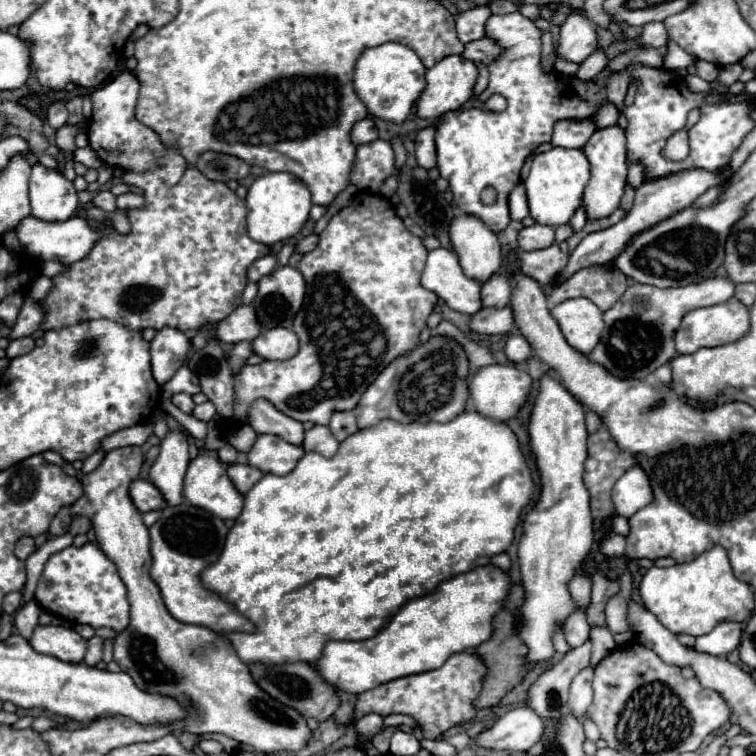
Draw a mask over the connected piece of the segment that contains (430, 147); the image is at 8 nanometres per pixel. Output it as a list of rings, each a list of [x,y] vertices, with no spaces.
[[[423,128],[415,140],[415,156],[425,170],[435,168],[435,128]]]

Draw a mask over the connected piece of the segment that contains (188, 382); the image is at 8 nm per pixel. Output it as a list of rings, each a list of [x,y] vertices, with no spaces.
[[[182,366],[173,378],[162,387],[162,398],[170,399],[174,394],[185,392],[190,395],[199,394],[201,388],[192,381],[193,373],[186,366]]]

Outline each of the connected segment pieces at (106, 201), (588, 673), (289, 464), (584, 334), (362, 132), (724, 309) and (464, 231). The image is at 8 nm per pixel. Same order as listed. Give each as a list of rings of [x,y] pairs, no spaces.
[[[99,192],[95,198],[93,198],[93,206],[105,210],[105,212],[113,212],[117,210],[117,204],[115,204],[115,196],[111,192]]]
[[[593,666],[583,668],[583,670],[575,676],[575,680],[573,680],[573,684],[571,684],[569,706],[571,706],[573,716],[577,716],[577,718],[581,718],[581,716],[585,714],[585,710],[589,708],[589,704],[591,704],[591,698],[593,698],[593,690],[591,690],[593,672],[595,672]]]
[[[259,434],[255,446],[247,454],[249,466],[255,466],[263,474],[289,474],[295,468],[295,462],[303,458],[305,450],[301,446],[289,444],[279,436]]]
[[[573,298],[561,302],[551,310],[553,318],[561,326],[565,340],[581,354],[591,354],[603,332],[603,314],[587,298]]]
[[[369,118],[359,120],[351,130],[351,142],[355,146],[361,146],[361,144],[367,144],[373,140],[377,140],[377,128],[375,128],[373,120],[369,120]]]
[[[729,298],[727,302],[709,306],[709,308],[699,308],[699,310],[691,310],[677,334],[675,334],[675,346],[679,354],[693,354],[699,348],[715,348],[715,346],[723,346],[723,344],[731,344],[739,338],[743,338],[749,332],[749,310],[747,306],[743,306],[737,298]]]
[[[457,216],[451,222],[449,236],[451,236],[453,250],[459,256],[459,264],[461,264],[463,272],[469,278],[475,278],[479,284],[483,284],[483,282],[487,282],[487,278],[491,278],[491,274],[497,274],[501,270],[503,258],[501,258],[499,240],[479,218],[475,218],[475,216]]]

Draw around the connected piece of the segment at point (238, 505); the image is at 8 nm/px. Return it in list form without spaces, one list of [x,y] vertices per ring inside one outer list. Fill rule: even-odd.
[[[199,454],[189,462],[185,482],[183,482],[183,498],[193,506],[199,506],[223,520],[235,520],[243,508],[243,496],[235,490],[235,486],[227,478],[223,464],[217,458],[207,454]]]

